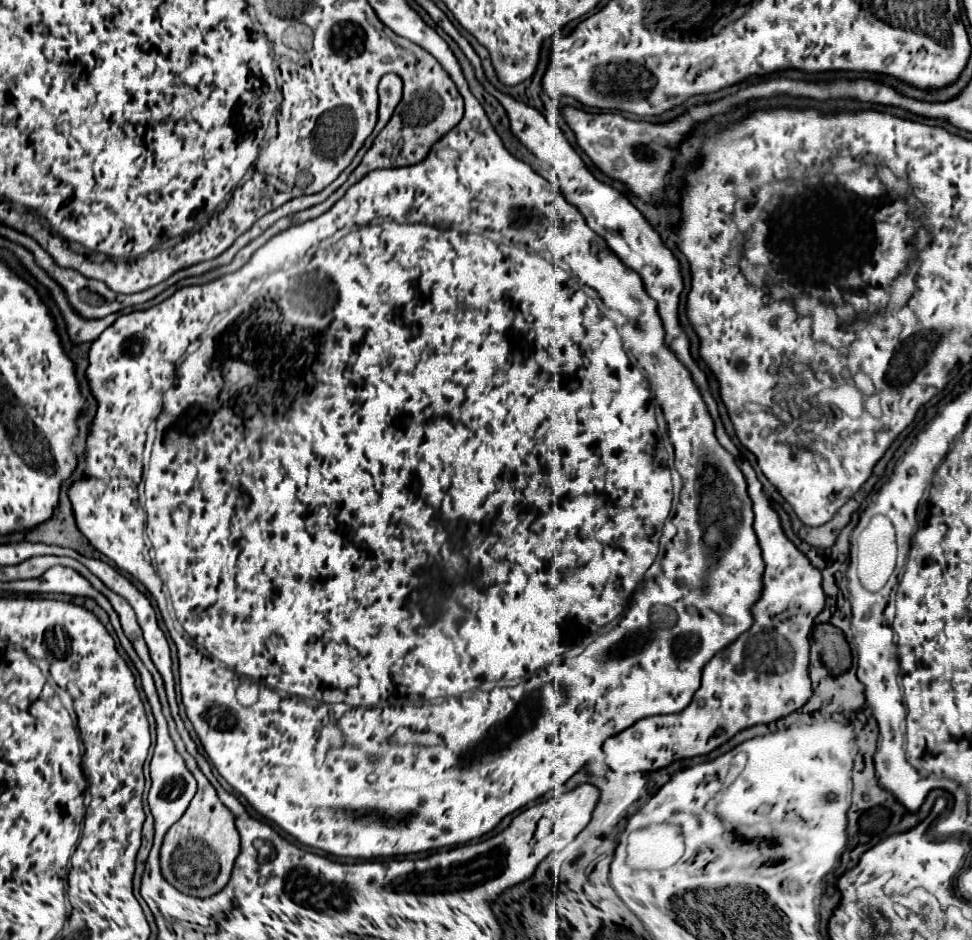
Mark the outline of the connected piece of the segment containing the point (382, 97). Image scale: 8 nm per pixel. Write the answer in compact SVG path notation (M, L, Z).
M385 74L379 82L379 120L375 132L379 132L389 122L401 96L403 96L401 78L397 74Z

